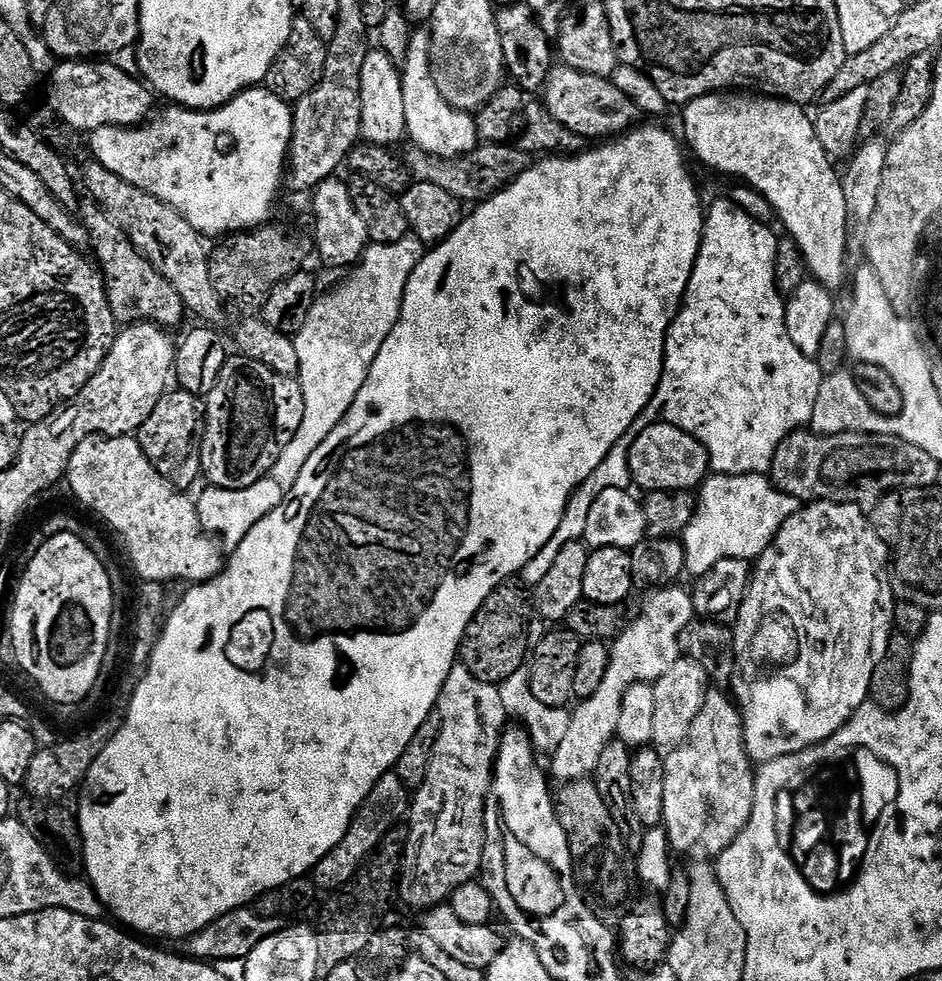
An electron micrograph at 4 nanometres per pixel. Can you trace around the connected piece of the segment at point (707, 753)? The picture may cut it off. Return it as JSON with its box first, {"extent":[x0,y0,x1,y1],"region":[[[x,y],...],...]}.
{"extent":[663,690,756,857],"region":[[[709,690],[705,694],[688,736],[664,756],[664,769],[663,827],[671,849],[675,853],[690,852],[700,845],[702,851],[717,857],[746,826],[754,806],[756,781],[744,745],[744,722],[727,691]]]}

